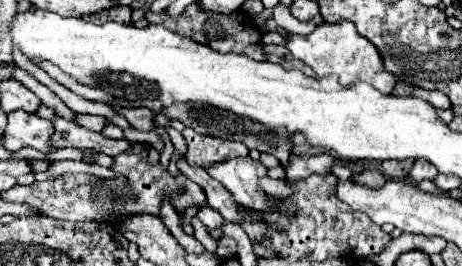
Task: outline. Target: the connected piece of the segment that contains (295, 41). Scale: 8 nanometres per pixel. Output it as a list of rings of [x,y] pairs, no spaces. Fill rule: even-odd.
[[[351,22],[321,24],[315,32],[307,34],[307,36],[291,34],[291,36],[287,36],[287,48],[295,58],[309,64],[317,72],[319,78],[335,74],[335,76],[339,76],[341,84],[351,84],[351,82],[363,80],[363,82],[369,82],[371,86],[379,88],[379,92],[383,92],[383,94],[391,94],[397,84],[395,74],[391,74],[383,68],[383,60],[381,60],[381,54],[377,52],[377,48],[367,38],[357,34],[357,30]]]

